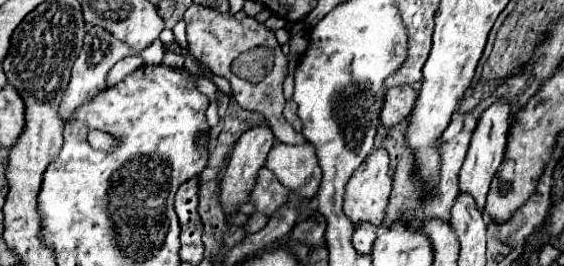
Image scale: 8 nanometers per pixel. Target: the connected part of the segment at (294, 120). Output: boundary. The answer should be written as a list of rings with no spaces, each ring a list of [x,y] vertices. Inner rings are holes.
[[[289,100],[289,102],[285,104],[283,116],[285,116],[285,120],[287,120],[297,132],[301,132],[301,122],[299,122],[299,118],[297,118],[297,104],[295,104],[293,100]]]

